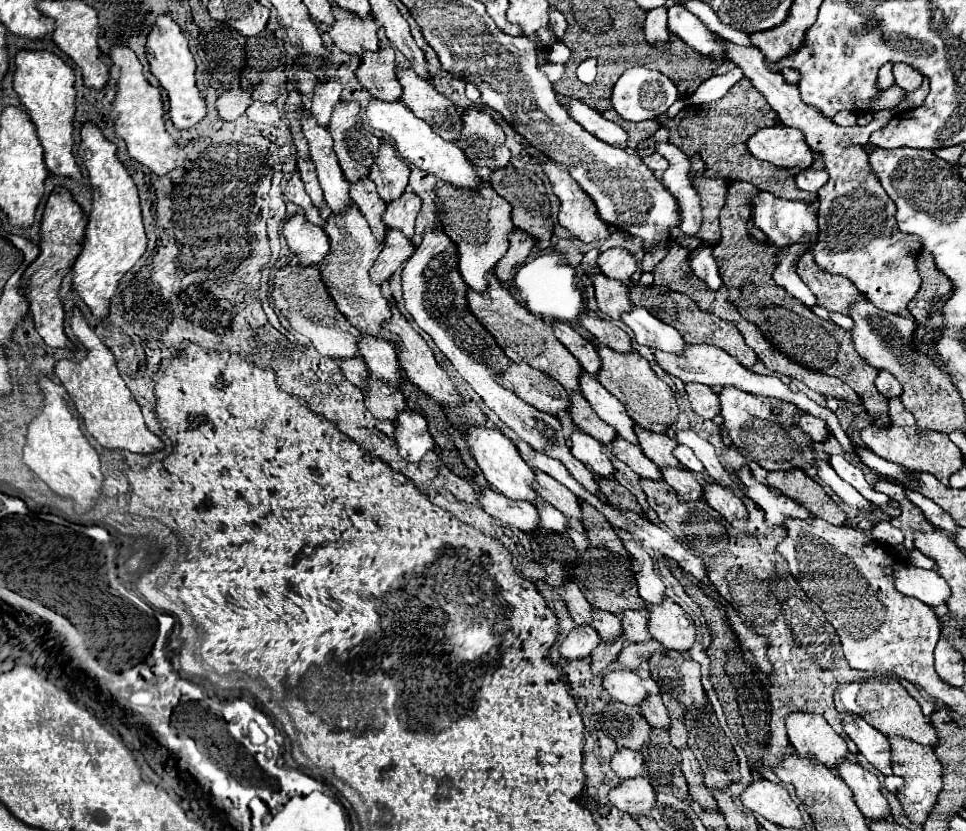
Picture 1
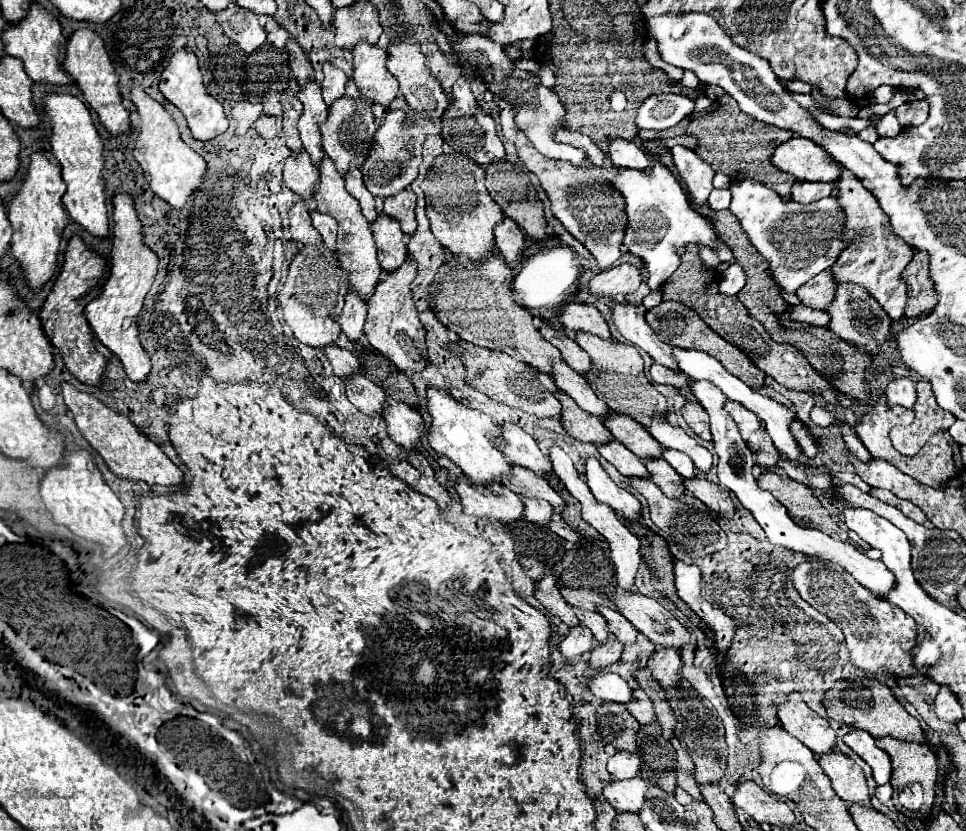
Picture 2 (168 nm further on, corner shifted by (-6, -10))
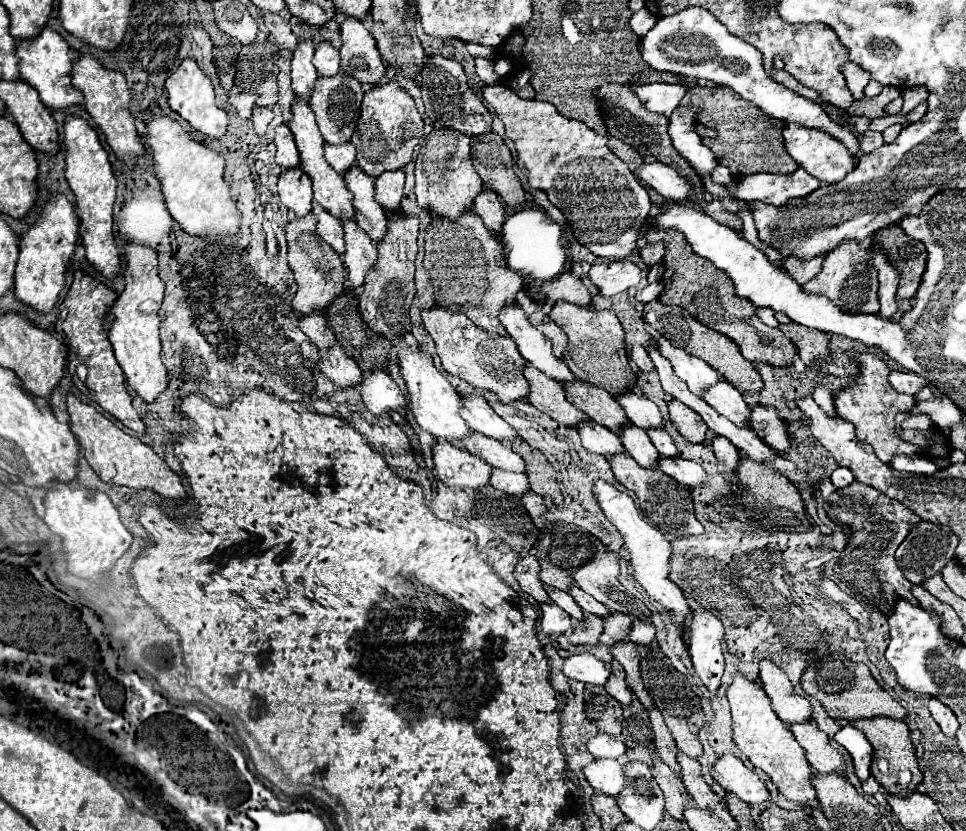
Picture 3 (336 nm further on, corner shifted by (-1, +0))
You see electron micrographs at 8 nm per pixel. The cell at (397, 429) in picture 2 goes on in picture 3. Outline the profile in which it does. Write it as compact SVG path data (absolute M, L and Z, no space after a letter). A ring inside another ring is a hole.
M382 369L364 373L362 381L358 383L358 389L360 389L364 405L374 415L386 415L390 411L404 411L406 409L402 391L392 381L392 377Z

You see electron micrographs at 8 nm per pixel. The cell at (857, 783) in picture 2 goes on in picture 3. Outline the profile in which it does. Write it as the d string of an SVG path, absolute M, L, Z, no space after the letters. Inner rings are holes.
M814 721L788 725L794 739L806 753L806 761L820 773L842 773L844 771L844 757L830 747L830 739L824 731L816 727Z

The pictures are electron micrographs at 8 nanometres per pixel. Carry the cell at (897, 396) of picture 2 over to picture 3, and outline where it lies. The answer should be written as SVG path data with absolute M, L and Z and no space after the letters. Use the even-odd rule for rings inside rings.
M892 371L890 373L890 385L898 391L898 393L906 393L906 395L916 395L922 387L928 387L930 383L910 371Z

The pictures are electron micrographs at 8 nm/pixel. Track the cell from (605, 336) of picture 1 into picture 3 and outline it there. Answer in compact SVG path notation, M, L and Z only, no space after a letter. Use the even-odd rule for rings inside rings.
M570 271L560 273L560 277L542 283L542 291L550 301L570 301L574 305L586 307L590 305L590 293L584 287L582 279L572 275Z

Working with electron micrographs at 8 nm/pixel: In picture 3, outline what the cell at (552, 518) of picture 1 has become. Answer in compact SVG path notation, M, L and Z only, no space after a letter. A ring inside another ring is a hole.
M492 469L490 485L504 493L512 493L518 497L530 489L528 477L524 473L512 473L512 471L504 471L504 469Z

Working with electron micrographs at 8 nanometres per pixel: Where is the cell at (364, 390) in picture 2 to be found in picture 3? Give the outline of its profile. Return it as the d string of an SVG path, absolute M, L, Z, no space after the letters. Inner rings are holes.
M338 343L324 349L320 355L322 357L318 359L318 367L336 385L346 389L346 387L356 387L360 383L360 379L362 379L360 367L356 365L356 361L352 361L348 355L344 355L344 349Z

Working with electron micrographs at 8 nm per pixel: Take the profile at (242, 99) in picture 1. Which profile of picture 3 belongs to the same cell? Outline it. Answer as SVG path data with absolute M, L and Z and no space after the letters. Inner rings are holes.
M238 93L238 95L232 95L228 101L236 109L236 115L240 119L250 119L252 107L254 107L254 95L250 95L250 93Z

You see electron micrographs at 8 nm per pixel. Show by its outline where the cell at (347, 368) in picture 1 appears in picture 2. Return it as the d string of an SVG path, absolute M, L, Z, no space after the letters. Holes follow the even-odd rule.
M325 347L325 355L331 361L333 371L335 371L337 377L349 379L349 375L359 373L361 359L355 353L351 353L347 349L341 349L341 347Z

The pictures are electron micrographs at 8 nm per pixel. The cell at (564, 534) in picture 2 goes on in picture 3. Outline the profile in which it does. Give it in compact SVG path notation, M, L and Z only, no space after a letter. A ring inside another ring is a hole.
M526 491L524 495L522 495L522 503L524 503L524 507L526 507L526 511L532 515L532 517L542 517L544 513L546 513L546 503L544 503L544 499L538 495L538 493L534 493L534 491Z

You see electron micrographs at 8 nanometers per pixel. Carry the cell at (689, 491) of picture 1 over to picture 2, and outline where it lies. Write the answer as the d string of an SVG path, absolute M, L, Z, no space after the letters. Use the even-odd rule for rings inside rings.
M647 459L645 467L651 473L653 483L657 483L665 495L677 497L687 493L685 479L669 463L665 463L665 459Z

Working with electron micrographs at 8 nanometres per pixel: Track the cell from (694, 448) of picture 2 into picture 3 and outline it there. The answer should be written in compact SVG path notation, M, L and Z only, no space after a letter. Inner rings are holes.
M626 391L626 393L620 393L616 397L616 401L624 409L626 417L634 419L636 427L642 427L642 429L664 427L664 419L662 419L658 407L644 395L638 397L636 391Z

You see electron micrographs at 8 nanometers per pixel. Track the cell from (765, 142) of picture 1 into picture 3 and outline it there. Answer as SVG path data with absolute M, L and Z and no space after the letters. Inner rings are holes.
M790 123L784 129L784 143L786 143L786 151L796 159L796 163L802 165L810 175L814 175L826 185L842 181L858 165L858 157L852 157L852 153L844 143L836 141L830 133L818 129L804 129L802 125Z

